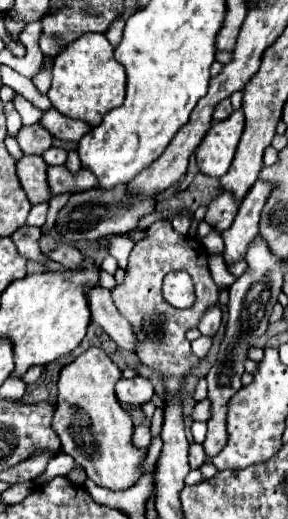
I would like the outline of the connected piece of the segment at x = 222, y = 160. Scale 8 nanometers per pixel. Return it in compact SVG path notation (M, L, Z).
M234 110L226 120L212 124L196 152L196 160L202 174L220 178L228 172L242 130L244 130L242 110Z

